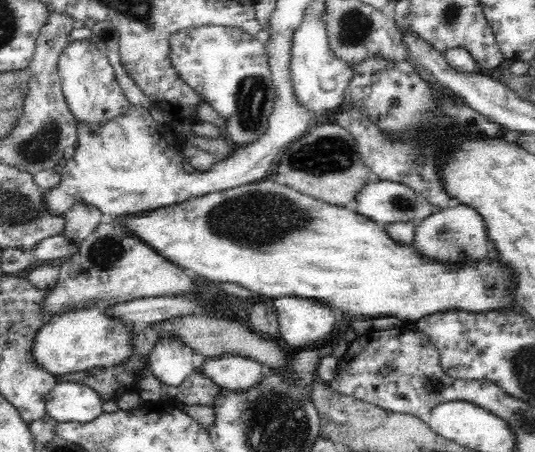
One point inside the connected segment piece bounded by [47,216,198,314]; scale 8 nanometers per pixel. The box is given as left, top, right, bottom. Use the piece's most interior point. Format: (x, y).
(113, 265)

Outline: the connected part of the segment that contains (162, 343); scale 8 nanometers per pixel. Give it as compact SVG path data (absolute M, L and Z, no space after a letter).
M164 330L164 334L156 336L148 361L151 372L163 384L178 386L192 372L196 358L197 352L189 344L177 334Z

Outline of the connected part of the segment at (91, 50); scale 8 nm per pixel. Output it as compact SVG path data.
M76 38L76 40L67 42L66 46L62 48L58 60L64 95L66 95L66 101L70 103L77 120L86 122L102 120L102 118L118 116L118 112L126 110L126 104L129 101L116 81L110 59L89 38L80 38L80 40Z

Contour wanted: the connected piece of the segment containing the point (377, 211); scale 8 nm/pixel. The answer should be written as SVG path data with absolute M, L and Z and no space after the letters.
M371 177L366 180L356 192L354 192L354 202L356 202L356 212L362 216L367 216L382 225L390 224L396 220L413 220L420 224L427 216L432 214L431 205L422 194L410 188L407 184L396 180L377 180Z

